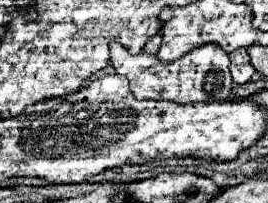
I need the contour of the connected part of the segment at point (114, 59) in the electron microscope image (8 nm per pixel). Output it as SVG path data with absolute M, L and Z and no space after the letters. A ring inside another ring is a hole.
M111 43L111 63L115 71L129 79L129 89L137 99L173 101L173 103L193 103L193 101L225 101L231 93L231 73L229 55L215 45L207 43L185 53L177 61L163 63L151 53L129 55L121 43Z

